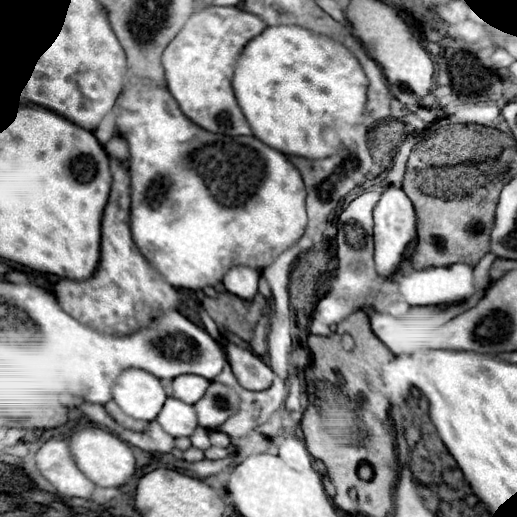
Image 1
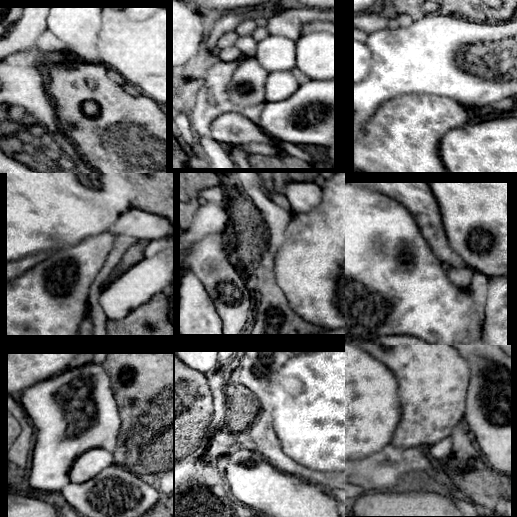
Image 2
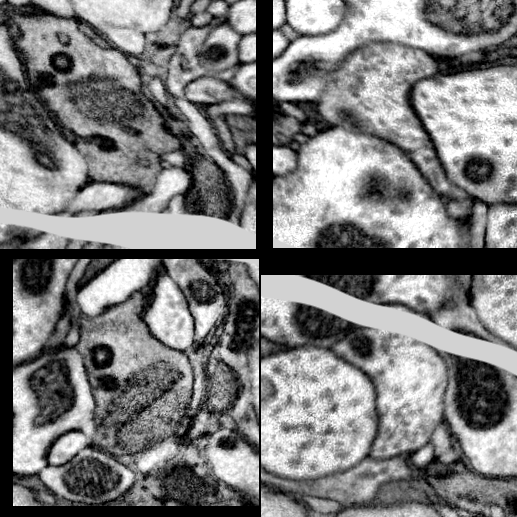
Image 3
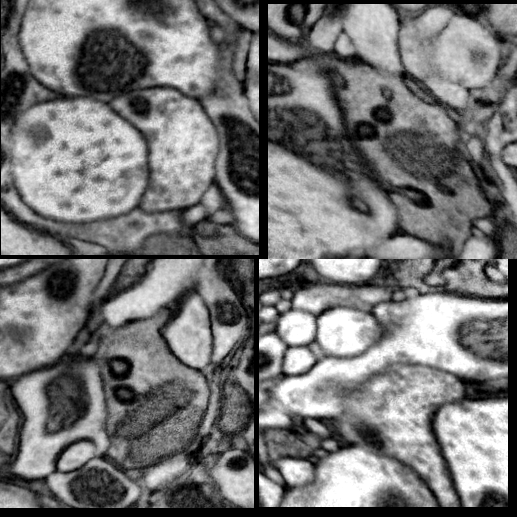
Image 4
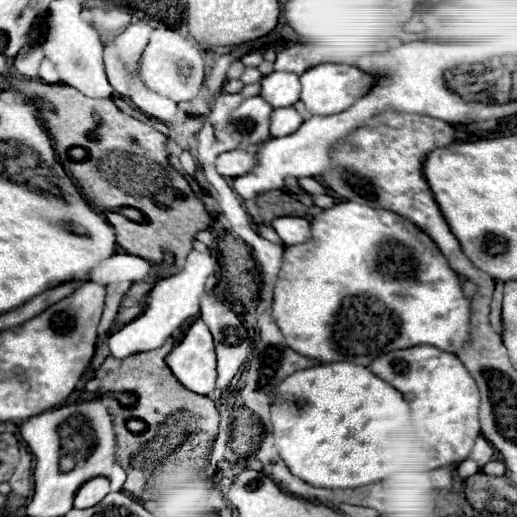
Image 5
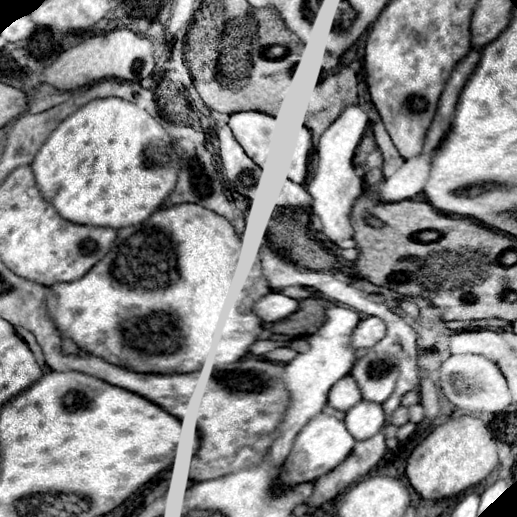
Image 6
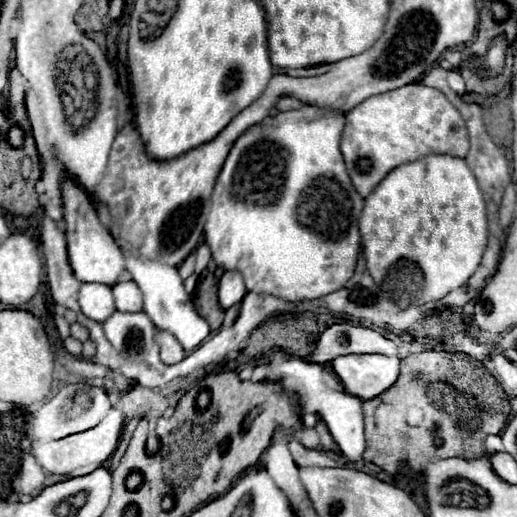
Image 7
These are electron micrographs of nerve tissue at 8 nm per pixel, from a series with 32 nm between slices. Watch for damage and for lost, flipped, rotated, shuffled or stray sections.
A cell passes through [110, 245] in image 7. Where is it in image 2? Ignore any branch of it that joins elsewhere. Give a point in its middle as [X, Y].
[320, 55]

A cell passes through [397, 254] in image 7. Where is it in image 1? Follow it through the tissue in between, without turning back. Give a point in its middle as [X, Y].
[299, 90]

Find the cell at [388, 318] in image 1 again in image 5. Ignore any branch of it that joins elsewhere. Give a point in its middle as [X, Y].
[120, 268]

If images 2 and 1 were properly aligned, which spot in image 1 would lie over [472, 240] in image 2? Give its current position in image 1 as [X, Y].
[89, 173]

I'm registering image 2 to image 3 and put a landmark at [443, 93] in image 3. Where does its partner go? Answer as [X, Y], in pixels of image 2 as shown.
[471, 144]

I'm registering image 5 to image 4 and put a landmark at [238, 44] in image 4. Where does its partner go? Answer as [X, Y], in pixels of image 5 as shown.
[491, 296]

